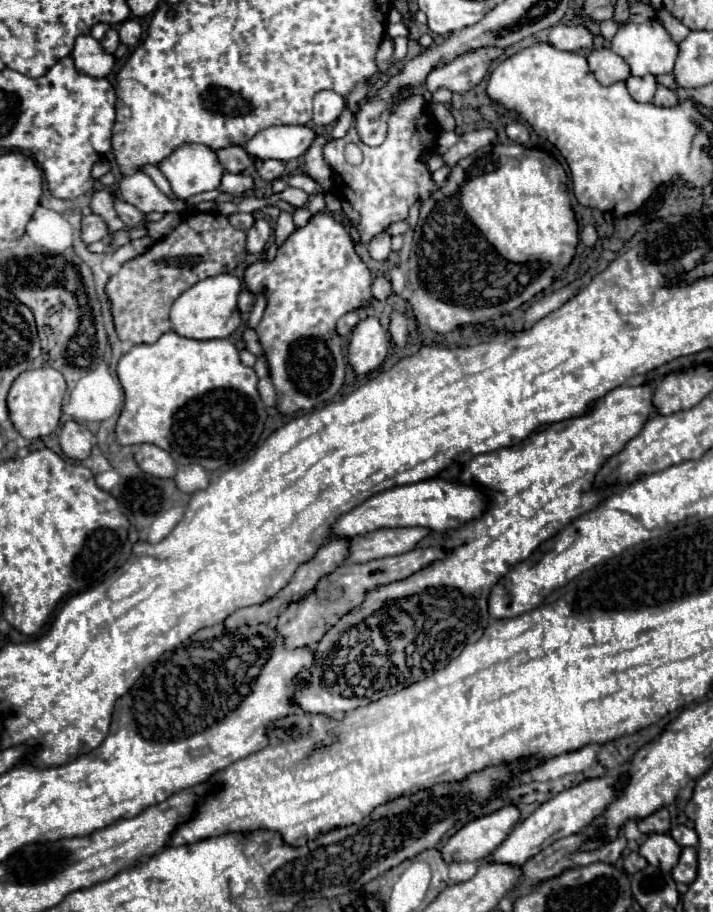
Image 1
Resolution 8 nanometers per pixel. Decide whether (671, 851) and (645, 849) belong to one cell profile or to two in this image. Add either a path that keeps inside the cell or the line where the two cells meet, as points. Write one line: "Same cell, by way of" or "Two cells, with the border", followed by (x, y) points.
Same cell, by way of (663, 839)

